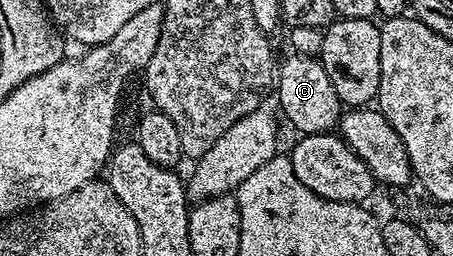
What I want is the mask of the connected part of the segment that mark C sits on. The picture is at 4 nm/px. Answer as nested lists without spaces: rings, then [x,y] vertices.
[[[290,55],[278,62],[277,93],[279,89],[279,109],[283,112],[282,120],[296,129],[296,134],[329,133],[338,126],[339,118],[345,112],[345,106],[339,100],[337,91],[333,91],[333,83],[329,83],[329,75],[325,67],[314,56]]]

